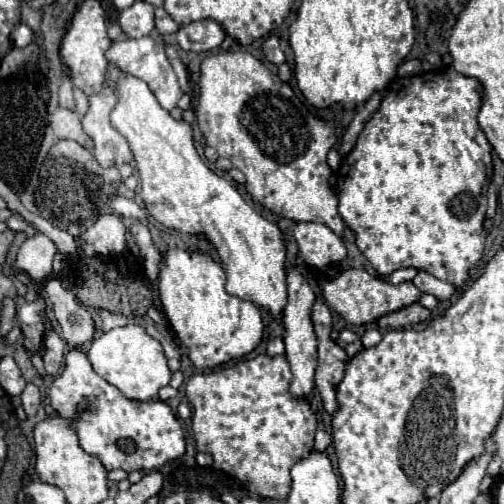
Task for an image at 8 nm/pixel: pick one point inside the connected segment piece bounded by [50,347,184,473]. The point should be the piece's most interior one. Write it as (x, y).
(131, 435)

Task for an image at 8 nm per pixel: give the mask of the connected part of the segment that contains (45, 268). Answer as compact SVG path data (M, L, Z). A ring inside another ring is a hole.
M36 235L22 243L14 267L34 281L44 281L52 275L52 261L56 253L58 247L52 239L46 235Z

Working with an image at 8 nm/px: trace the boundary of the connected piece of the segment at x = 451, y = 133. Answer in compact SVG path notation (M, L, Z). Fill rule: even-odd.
M448 67L446 71L440 73L422 73L422 75L414 75L414 77L404 77L404 79L394 79L390 83L390 87L384 91L382 97L382 105L378 107L378 111L372 115L372 119L364 125L362 133L358 135L358 141L354 145L354 149L346 155L346 159L342 161L340 169L338 169L338 183L336 183L336 193L338 193L338 213L344 219L344 223L356 233L356 245L358 249L364 253L364 257L370 261L370 265L380 273L380 275L390 275L396 269L404 269L404 267L414 267L414 269L422 269L430 275L434 275L436 279L442 279L454 287L462 287L468 277L470 277L470 269L480 261L482 253L484 253L484 245L486 245L486 237L488 237L488 229L484 227L486 221L486 205L488 205L488 177L486 177L486 163L484 157L490 155L492 147L486 141L486 135L482 133L476 115L482 103L482 85L478 79L472 77L464 77L458 71L454 71L452 67Z

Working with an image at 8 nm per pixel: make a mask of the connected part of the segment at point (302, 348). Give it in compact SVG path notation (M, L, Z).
M292 269L286 277L288 285L288 303L284 307L284 343L286 343L286 359L292 369L292 383L290 383L290 393L294 397L310 397L312 387L314 387L314 371L318 363L318 337L314 333L314 323L312 323L312 305L316 301L316 295L310 287L310 283L296 271Z

